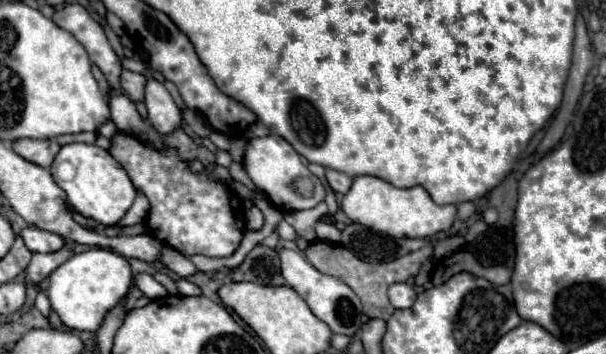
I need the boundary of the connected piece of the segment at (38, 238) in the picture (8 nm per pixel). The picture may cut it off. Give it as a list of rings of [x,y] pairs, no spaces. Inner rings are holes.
[[[24,227],[20,231],[20,237],[24,239],[26,247],[32,253],[52,253],[52,251],[58,251],[66,243],[66,239],[62,235],[52,233],[52,231],[44,231],[38,227]]]

